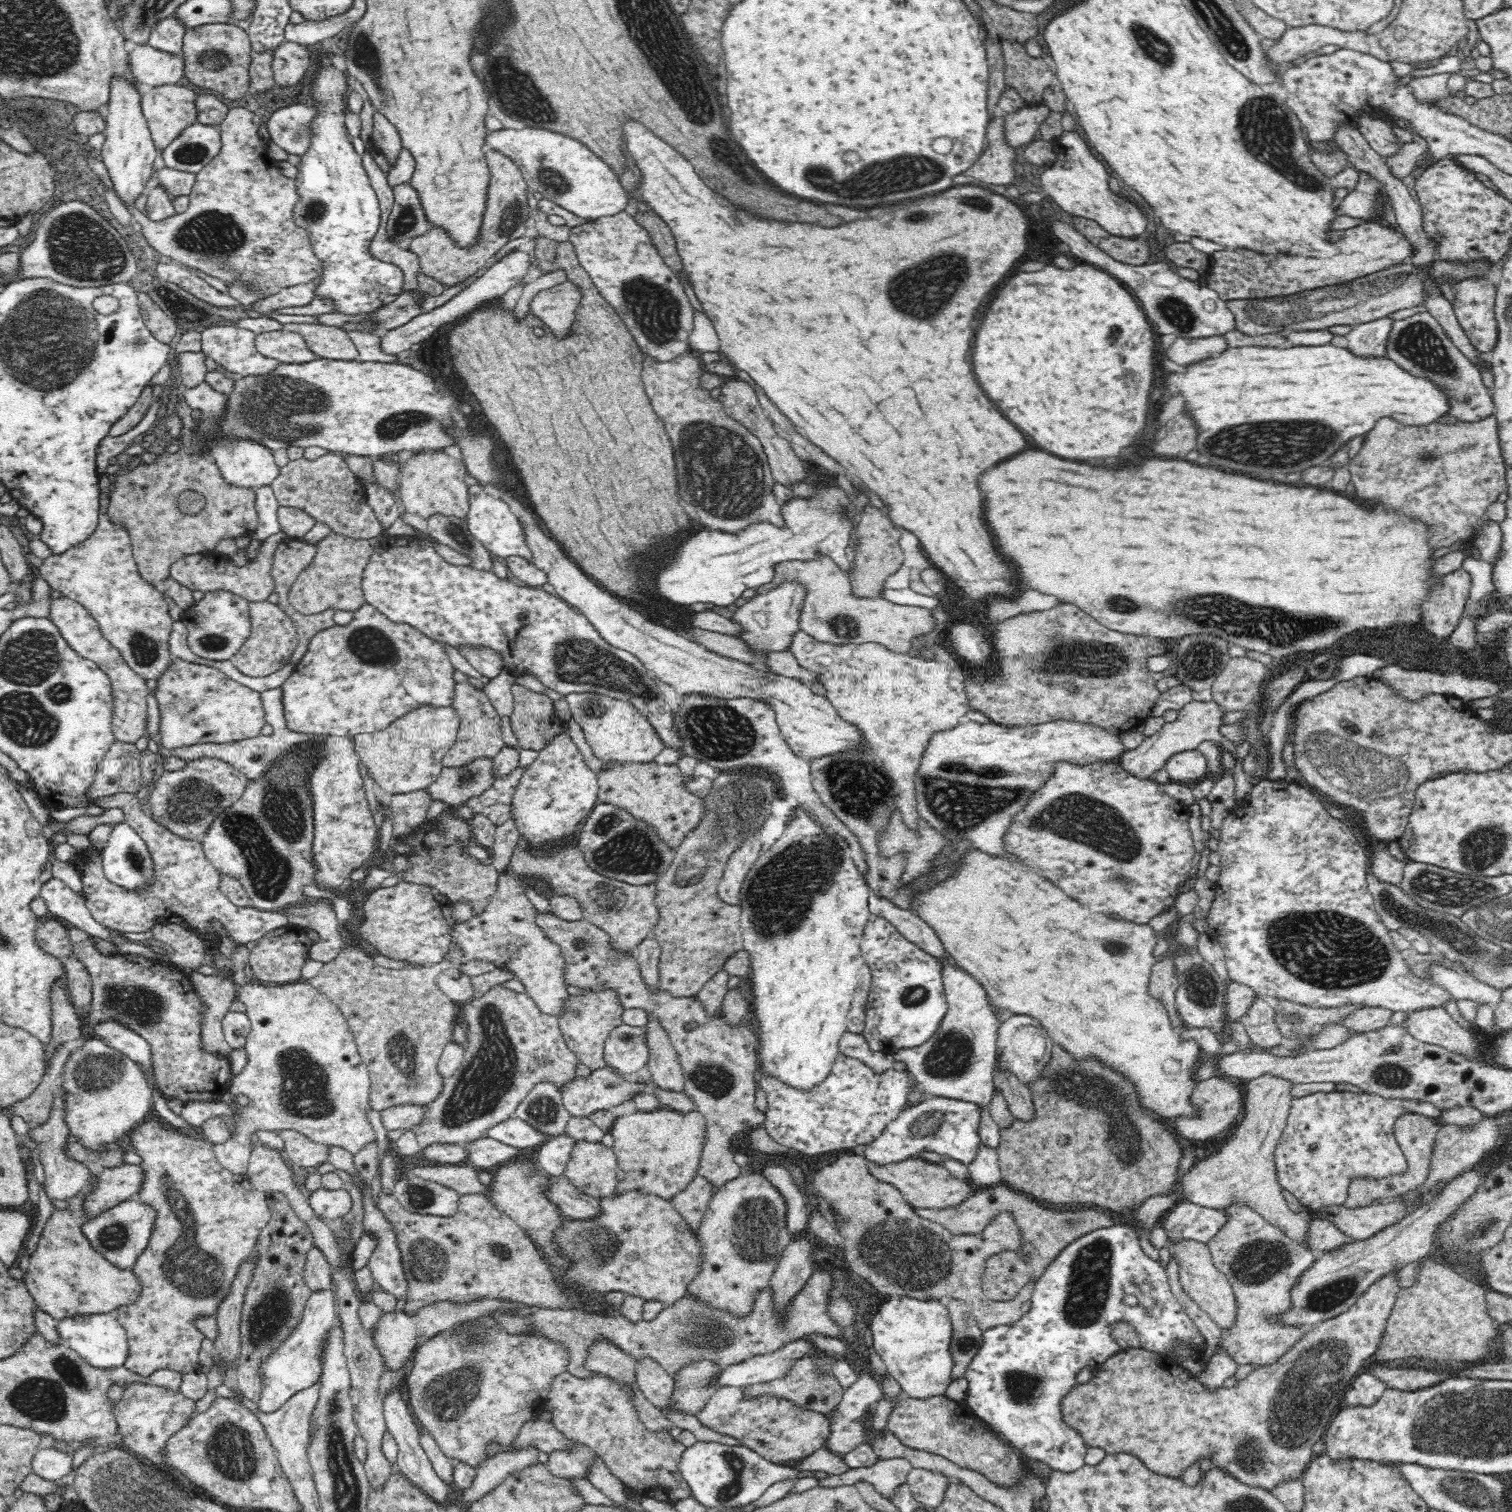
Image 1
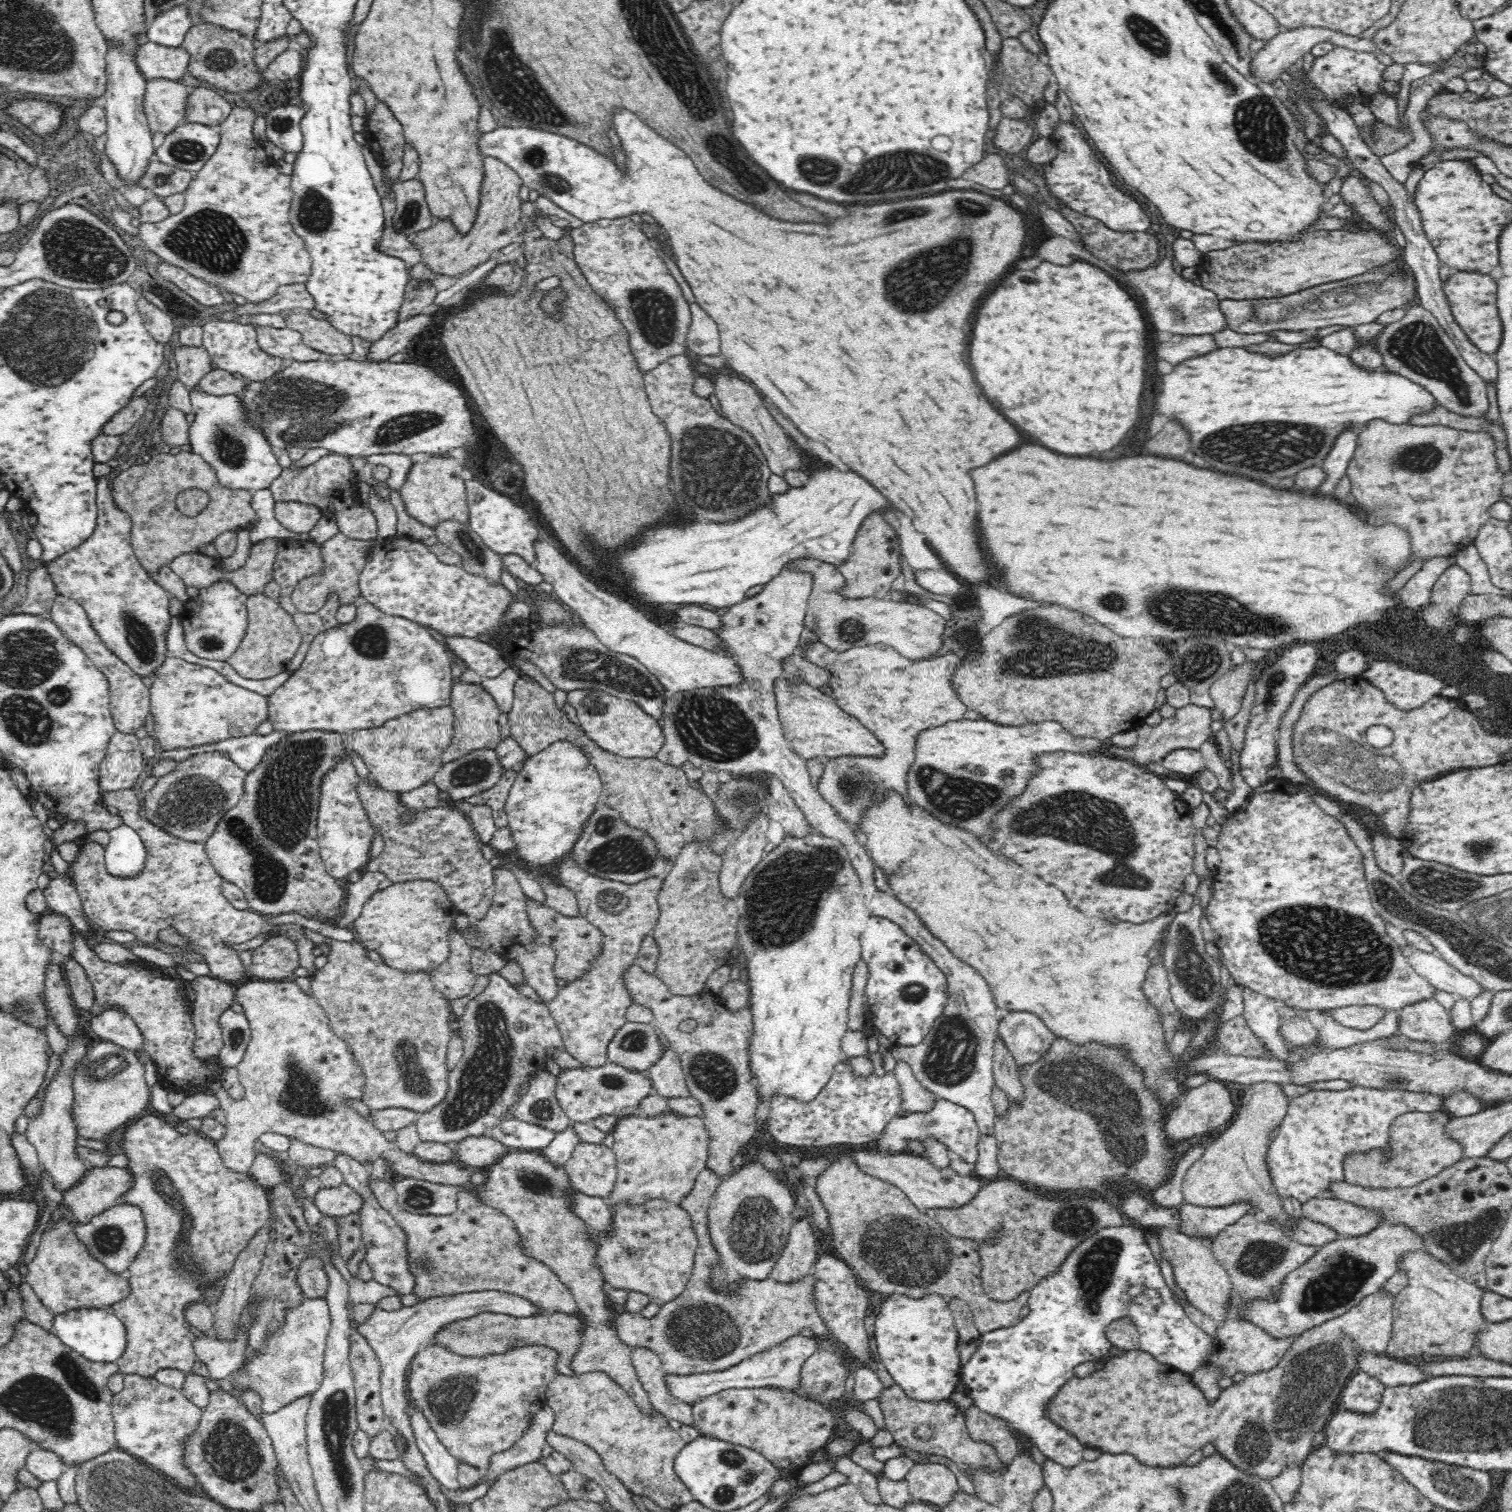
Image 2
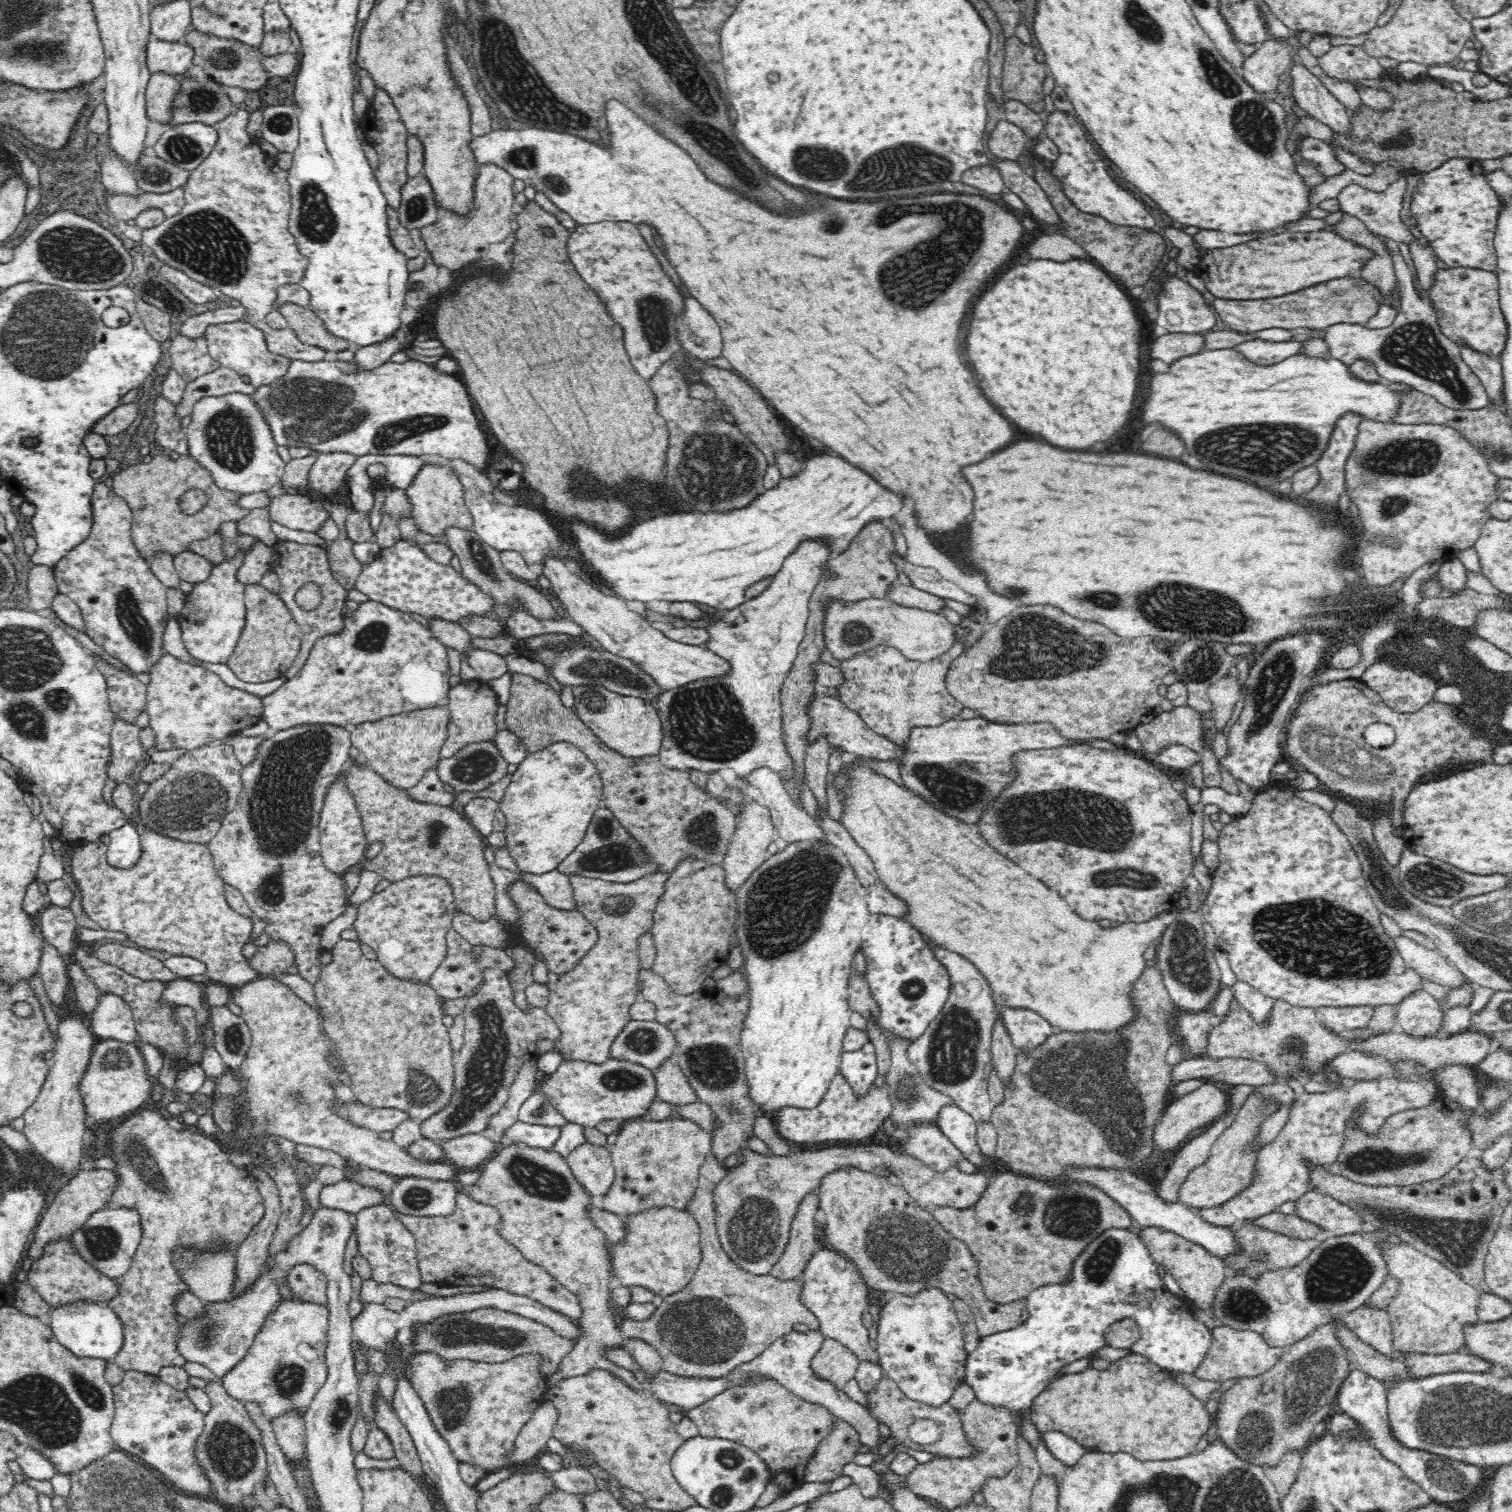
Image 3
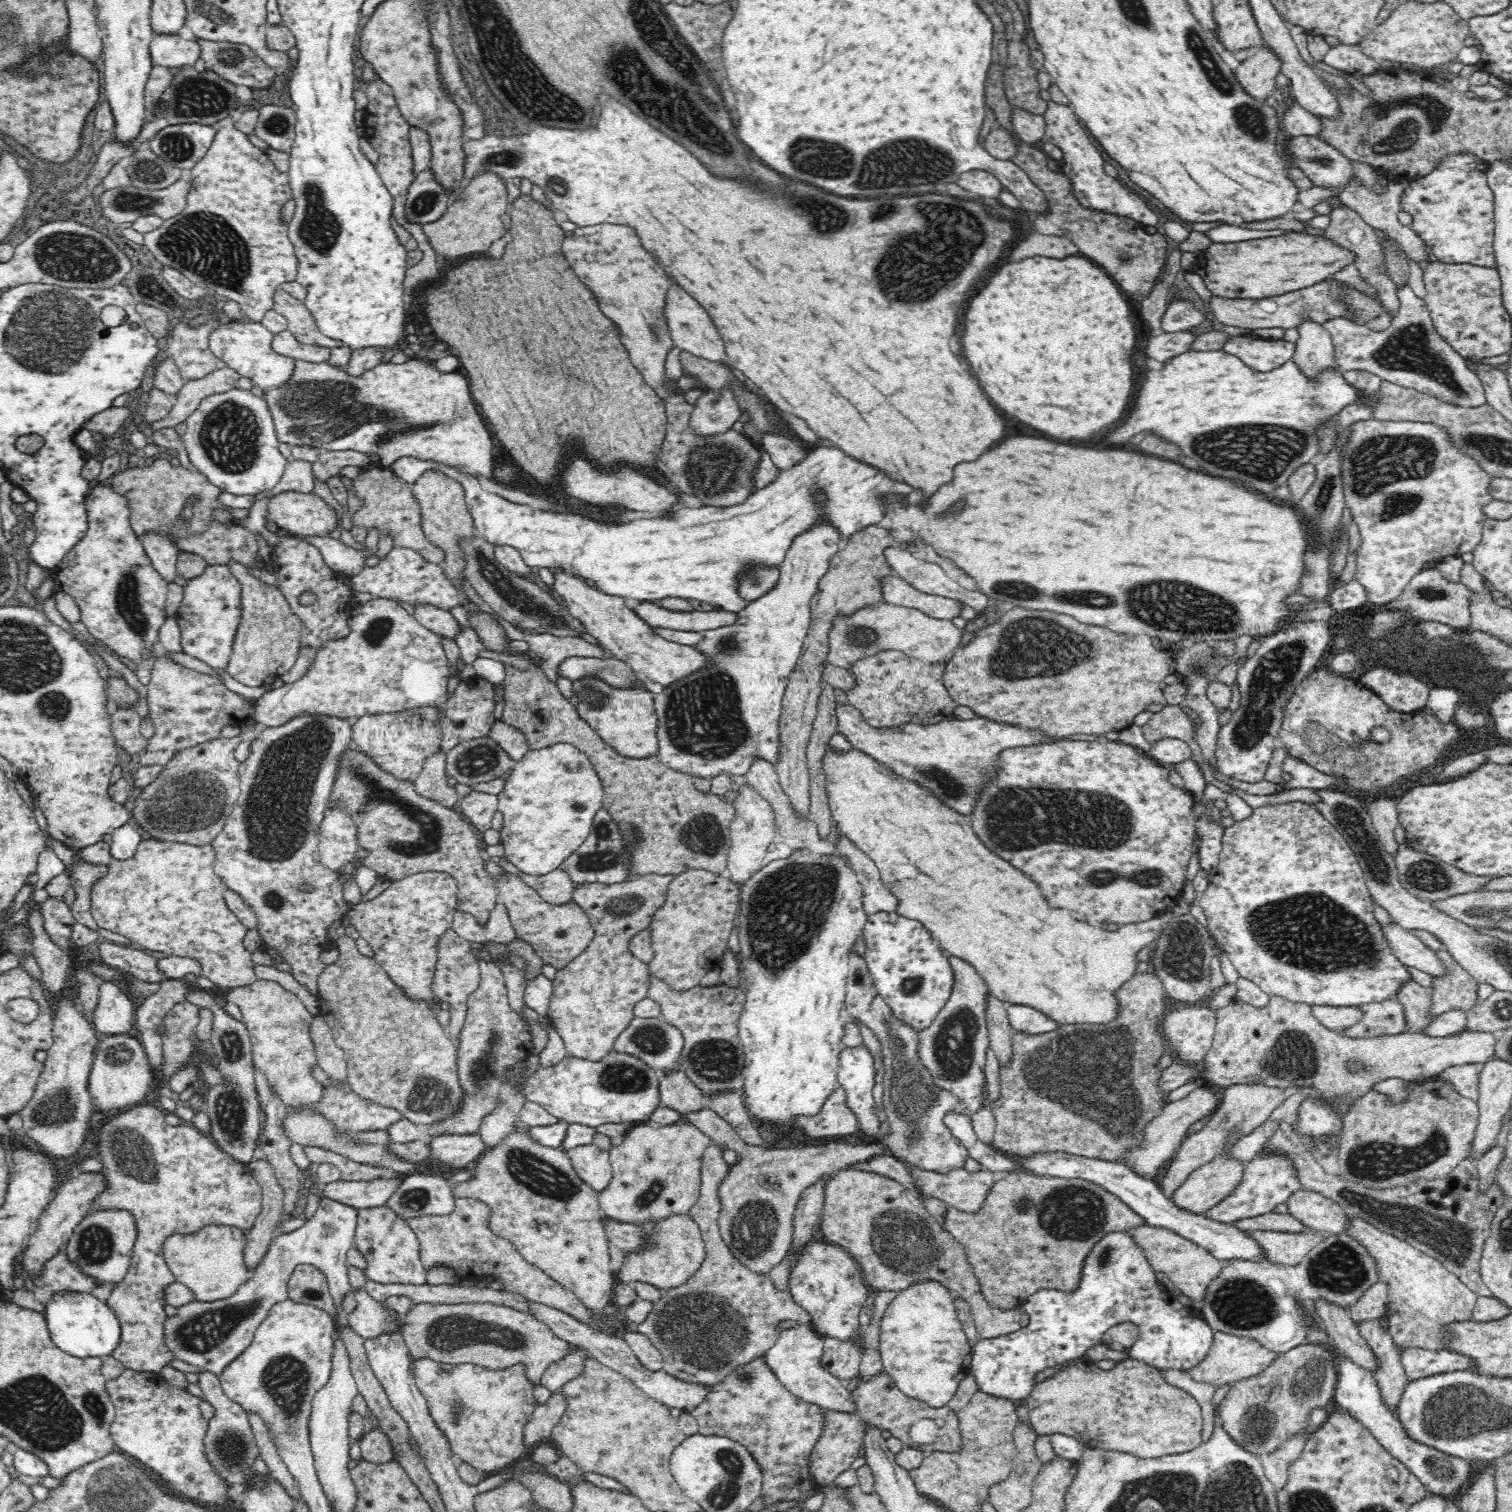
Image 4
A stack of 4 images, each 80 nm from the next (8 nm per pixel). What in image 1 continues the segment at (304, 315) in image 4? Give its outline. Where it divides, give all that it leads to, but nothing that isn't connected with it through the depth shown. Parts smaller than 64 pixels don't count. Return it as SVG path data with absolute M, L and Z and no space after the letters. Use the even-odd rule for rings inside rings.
M286 323L284 329L302 335L308 349L318 358L357 360L358 351L347 332L340 327L320 323Z

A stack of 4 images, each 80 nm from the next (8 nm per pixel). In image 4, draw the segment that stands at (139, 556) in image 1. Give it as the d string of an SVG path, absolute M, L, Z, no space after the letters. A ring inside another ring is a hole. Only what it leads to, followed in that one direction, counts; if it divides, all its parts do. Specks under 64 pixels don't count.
M164 456L156 458L151 466L141 467L134 463L129 469L116 473L112 478L111 488L128 499L131 528L139 537L148 530L153 530L174 541L176 536L180 538L184 534L202 532L213 518L212 510L224 507L218 501L222 490L208 481L200 471L193 466L190 469L180 465L171 466L170 458ZM187 504L191 504L196 518L184 523L180 512Z

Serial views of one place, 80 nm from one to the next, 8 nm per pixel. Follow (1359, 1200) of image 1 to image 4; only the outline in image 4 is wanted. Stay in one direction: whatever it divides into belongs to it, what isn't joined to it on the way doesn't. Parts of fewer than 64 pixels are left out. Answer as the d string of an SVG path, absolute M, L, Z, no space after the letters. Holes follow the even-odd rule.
M1439 1075L1410 1081L1406 1100L1391 1100L1387 1094L1372 1090L1361 1096L1343 1116L1341 1135L1336 1142L1339 1174L1345 1179L1375 1189L1391 1189L1418 1180L1444 1178L1466 1159L1478 1124L1475 1100L1457 1092L1455 1086Z

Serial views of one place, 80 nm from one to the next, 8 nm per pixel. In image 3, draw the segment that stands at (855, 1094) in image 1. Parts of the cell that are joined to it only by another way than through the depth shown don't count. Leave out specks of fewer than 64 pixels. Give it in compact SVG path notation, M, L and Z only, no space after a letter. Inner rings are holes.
M840 1072L832 1079L830 1088L822 1097L815 1109L796 1109L784 1107L776 1117L774 1123L779 1134L786 1140L800 1142L800 1144L816 1144L816 1142L840 1142L840 1140L866 1140L878 1132L882 1120L888 1118L892 1112L892 1102L888 1095L890 1088L884 1084L876 1089L874 1085L867 1095L856 1099L852 1087Z

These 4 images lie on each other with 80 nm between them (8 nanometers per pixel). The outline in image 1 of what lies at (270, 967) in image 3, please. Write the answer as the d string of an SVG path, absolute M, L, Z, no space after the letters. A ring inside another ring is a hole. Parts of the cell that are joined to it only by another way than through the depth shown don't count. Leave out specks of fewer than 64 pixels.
M284 926L280 929L267 932L258 939L258 944L251 950L249 956L252 968L252 980L260 983L296 983L302 982L300 970L309 958L312 940L306 936L305 927Z

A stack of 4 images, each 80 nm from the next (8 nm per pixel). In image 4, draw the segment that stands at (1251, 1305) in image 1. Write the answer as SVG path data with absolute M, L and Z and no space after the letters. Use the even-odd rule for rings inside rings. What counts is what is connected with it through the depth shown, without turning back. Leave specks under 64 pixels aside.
M1252 1231L1252 1237L1266 1250L1266 1259L1270 1263L1296 1267L1302 1259L1319 1246L1324 1238L1318 1232ZM1213 1331L1213 1343L1206 1358L1187 1372L1196 1382L1210 1384L1216 1390L1225 1384L1232 1386L1235 1382L1257 1376L1260 1372L1268 1369L1268 1366L1271 1366L1279 1355L1262 1347L1254 1339Z

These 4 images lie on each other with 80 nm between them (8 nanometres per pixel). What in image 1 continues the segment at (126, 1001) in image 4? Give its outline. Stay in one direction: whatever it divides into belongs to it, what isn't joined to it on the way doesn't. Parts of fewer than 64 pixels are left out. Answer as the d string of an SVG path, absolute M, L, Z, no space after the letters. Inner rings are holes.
M115 1018L93 1024L94 1034L110 1045L112 1048L123 1052L142 1069L152 1066L150 1045L137 1032L128 1028L128 1025L116 1021Z

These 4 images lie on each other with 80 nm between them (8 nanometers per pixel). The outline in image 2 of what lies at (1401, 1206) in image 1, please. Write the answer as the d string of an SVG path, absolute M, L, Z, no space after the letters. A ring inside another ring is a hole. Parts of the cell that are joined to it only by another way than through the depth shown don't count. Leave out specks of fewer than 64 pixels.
M1333 1197L1308 1198L1302 1202L1301 1211L1302 1217L1332 1228L1341 1238L1369 1234L1380 1222L1380 1215L1376 1211Z

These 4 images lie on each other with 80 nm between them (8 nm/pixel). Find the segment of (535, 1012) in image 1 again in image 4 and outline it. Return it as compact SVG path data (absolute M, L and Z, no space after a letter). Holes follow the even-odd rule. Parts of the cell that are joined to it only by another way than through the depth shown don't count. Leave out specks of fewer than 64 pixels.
M479 958L478 964L481 976L479 987L468 997L464 1027L461 1029L457 1041L457 1065L459 1081L464 1091L463 1103L461 1104L461 1109L455 1115L443 1121L438 1121L430 1127L429 1133L431 1136L442 1134L442 1132L447 1132L448 1134L477 1133L483 1118L500 1105L500 1090L502 1090L502 1086L506 1082L508 1066L512 1066L522 1056L532 1054L530 1026L526 1019L516 1013L510 1006L509 998L507 997L506 981L500 967L484 958Z

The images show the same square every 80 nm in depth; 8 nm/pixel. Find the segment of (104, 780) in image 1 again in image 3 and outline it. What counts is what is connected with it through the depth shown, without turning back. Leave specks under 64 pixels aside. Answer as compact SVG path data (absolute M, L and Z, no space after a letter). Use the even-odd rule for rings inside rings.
M119 716L114 718L110 735L112 760L108 766L108 777L117 783L124 783L136 768L136 763L150 753L139 737L140 729L135 720L128 722Z

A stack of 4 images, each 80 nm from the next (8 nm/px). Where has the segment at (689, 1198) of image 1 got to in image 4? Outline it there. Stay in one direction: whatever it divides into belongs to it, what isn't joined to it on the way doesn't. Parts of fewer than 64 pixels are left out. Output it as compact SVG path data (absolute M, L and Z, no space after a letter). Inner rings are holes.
M711 1143L704 1150L700 1198L688 1212L688 1215L697 1222L705 1243L704 1264L684 1284L665 1290L662 1298L653 1304L653 1310L647 1319L631 1327L645 1334L659 1349L663 1355L663 1371L684 1382L706 1385L706 1387L718 1384L737 1367L755 1360L756 1356L763 1356L779 1336L778 1321L794 1320L797 1323L810 1324L810 1315L794 1302L791 1292L779 1292L772 1284L772 1278L764 1274L752 1273L732 1255L724 1243L718 1222L721 1211L719 1186L731 1169L731 1165L722 1157L723 1152L724 1148L715 1143ZM416 1303L410 1311L402 1314L402 1322L403 1337L413 1360L431 1358L441 1364L472 1364L497 1372L523 1366L525 1376L532 1384L538 1384L544 1372L571 1349L569 1343L558 1338L534 1315L496 1304Z

